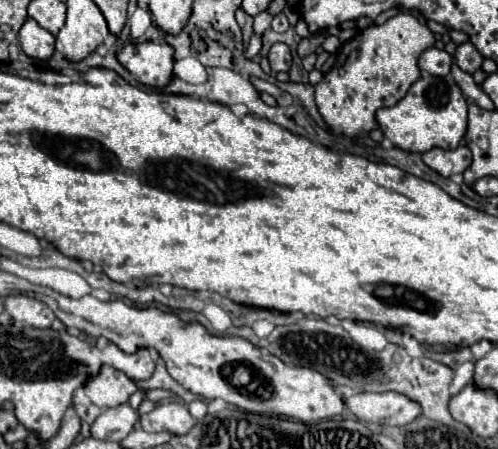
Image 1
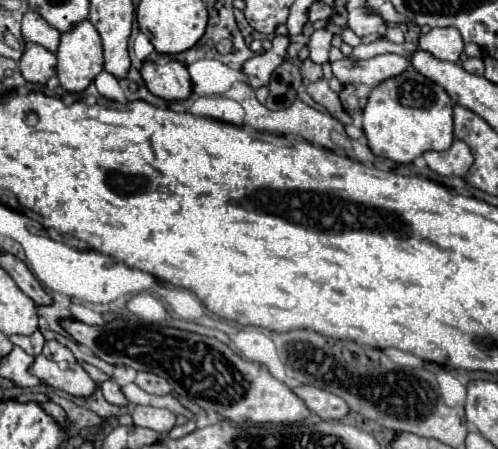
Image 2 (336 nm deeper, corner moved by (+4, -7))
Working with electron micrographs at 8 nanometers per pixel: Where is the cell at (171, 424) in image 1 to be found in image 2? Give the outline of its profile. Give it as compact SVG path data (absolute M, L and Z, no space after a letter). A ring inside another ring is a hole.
M137 405L135 411L131 413L133 423L137 427L147 427L153 431L171 431L175 427L175 415L171 411L165 409L157 409L157 407L141 407Z

